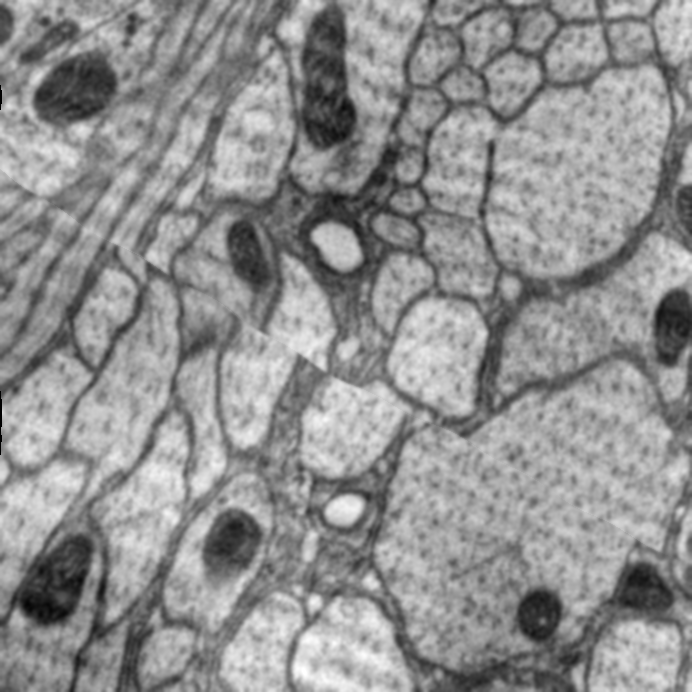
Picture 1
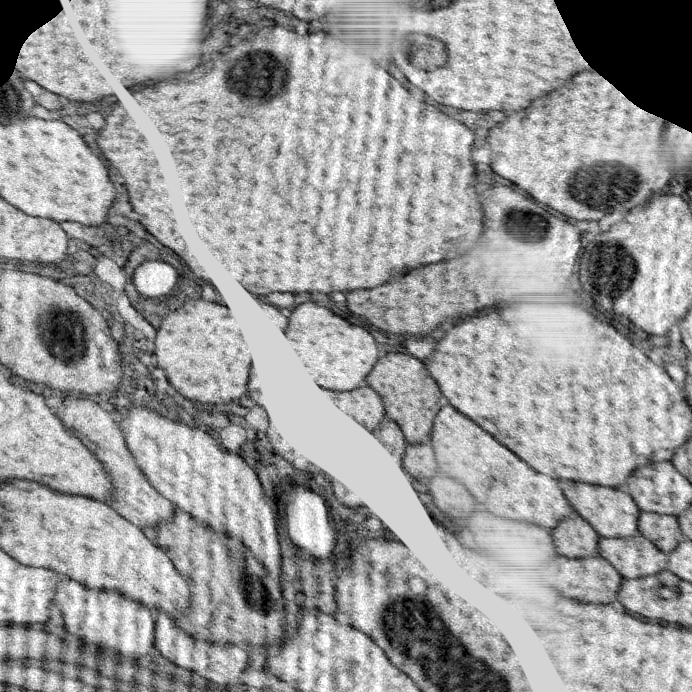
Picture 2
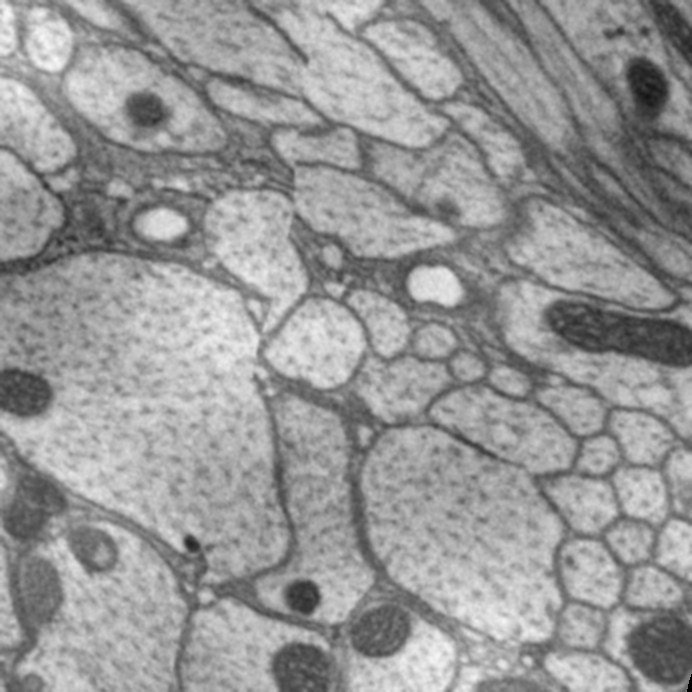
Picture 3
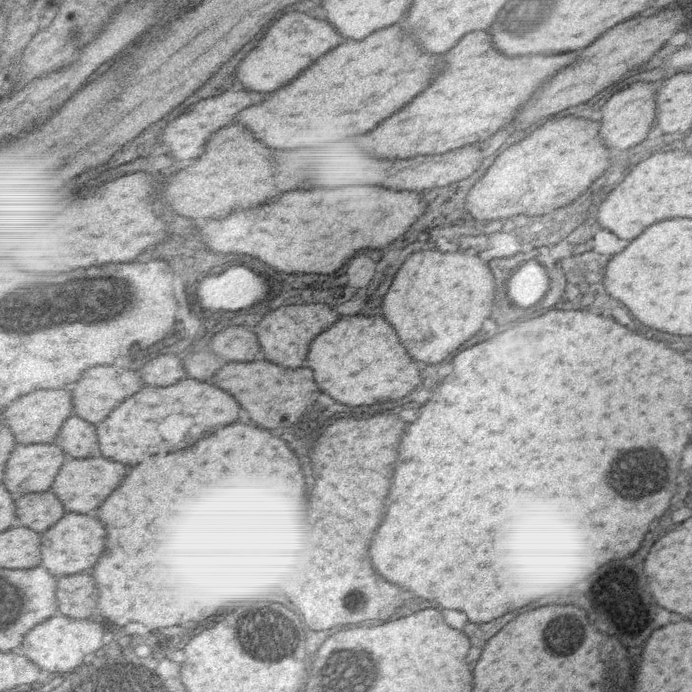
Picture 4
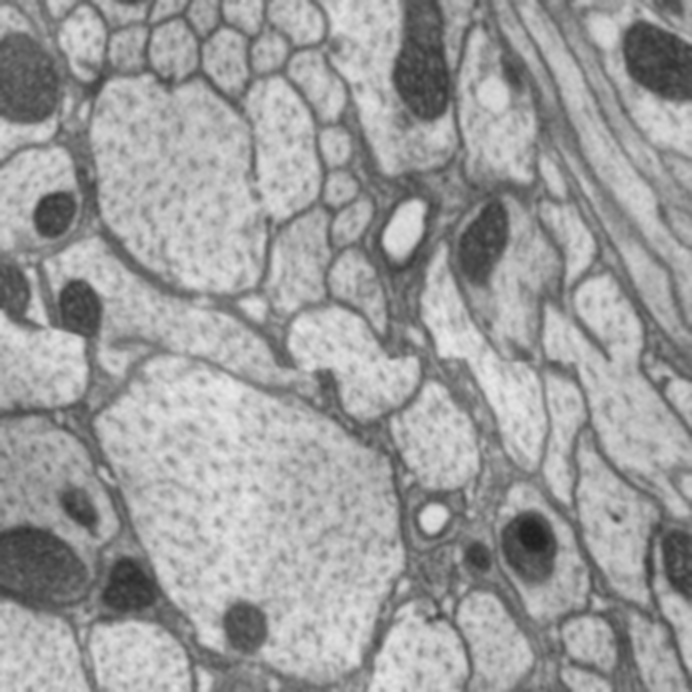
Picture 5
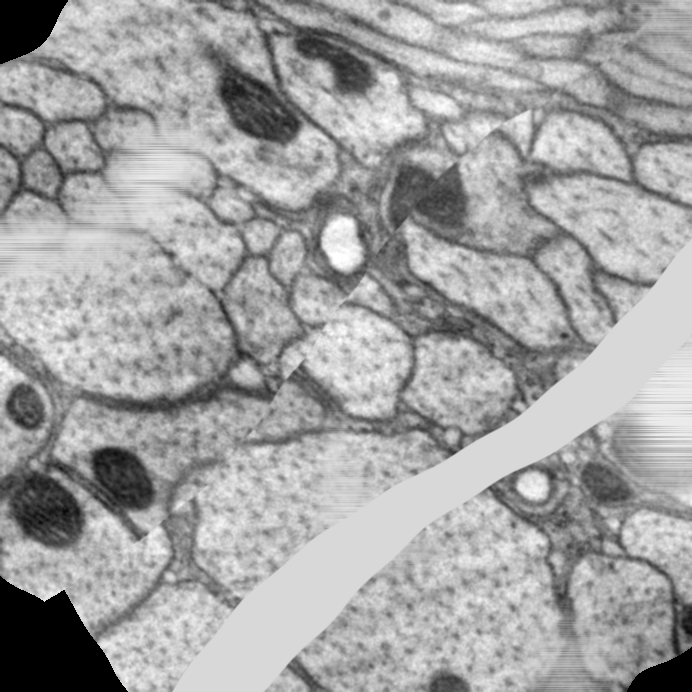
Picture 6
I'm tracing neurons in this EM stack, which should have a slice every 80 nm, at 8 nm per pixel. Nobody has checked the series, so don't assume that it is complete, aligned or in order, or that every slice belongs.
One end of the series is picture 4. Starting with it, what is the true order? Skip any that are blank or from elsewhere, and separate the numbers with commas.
4, 3, 2, 1, 5, 6

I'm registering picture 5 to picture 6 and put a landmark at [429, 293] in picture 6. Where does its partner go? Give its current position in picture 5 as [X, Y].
[429, 350]

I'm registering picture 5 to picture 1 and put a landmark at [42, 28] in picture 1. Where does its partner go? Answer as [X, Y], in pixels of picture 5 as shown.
[690, 0]

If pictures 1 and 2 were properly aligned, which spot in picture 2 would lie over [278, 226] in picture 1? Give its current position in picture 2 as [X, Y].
[284, 576]

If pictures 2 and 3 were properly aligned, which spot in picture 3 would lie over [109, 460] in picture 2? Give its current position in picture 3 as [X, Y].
[276, 95]

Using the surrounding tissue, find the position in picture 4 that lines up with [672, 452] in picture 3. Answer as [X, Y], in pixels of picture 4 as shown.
[14, 429]

